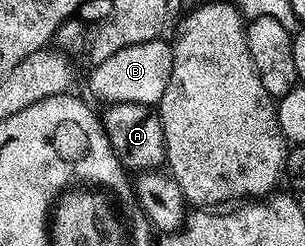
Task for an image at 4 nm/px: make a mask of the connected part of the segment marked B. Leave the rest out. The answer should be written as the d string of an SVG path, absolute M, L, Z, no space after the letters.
M160 37L153 41L145 41L141 45L129 45L125 49L117 49L117 53L113 53L113 57L105 57L105 61L94 64L90 69L91 71L91 91L99 99L104 99L104 104L110 105L112 103L140 103L146 107L157 105L161 101L161 97L165 93L165 85L169 85L169 73L173 73L173 53L171 52L172 44L166 43L166 38Z

